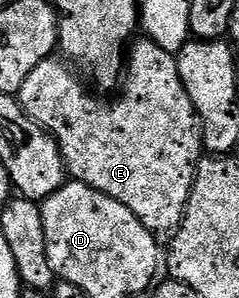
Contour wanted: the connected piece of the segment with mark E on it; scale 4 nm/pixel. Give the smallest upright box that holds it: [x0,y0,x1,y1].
[18,38,205,243]

